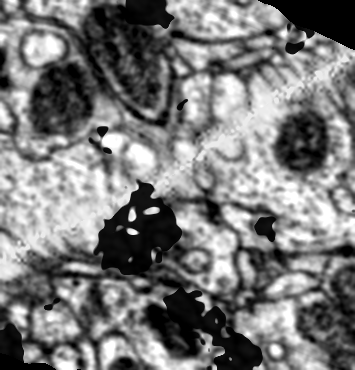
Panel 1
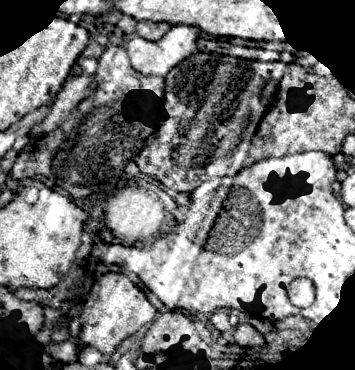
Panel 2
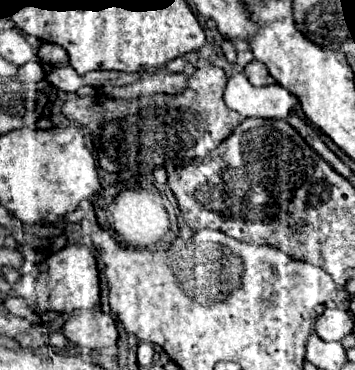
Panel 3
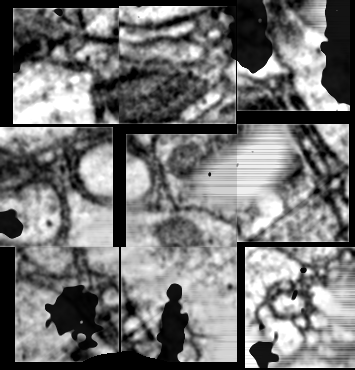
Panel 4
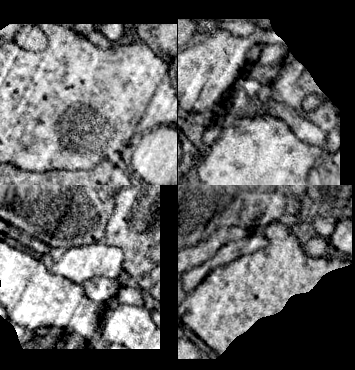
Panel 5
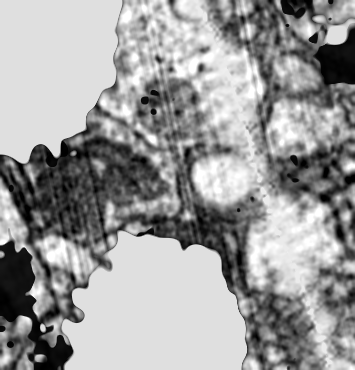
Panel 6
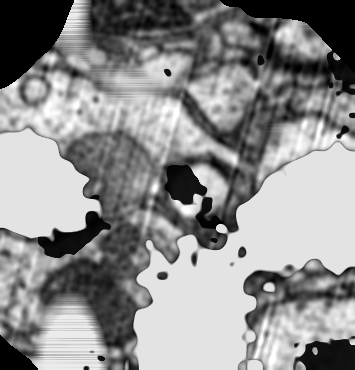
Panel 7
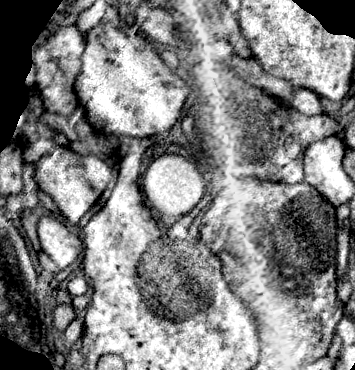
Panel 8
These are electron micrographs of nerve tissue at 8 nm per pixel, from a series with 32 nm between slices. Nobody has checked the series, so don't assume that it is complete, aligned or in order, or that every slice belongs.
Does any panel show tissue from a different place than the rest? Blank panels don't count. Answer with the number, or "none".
1

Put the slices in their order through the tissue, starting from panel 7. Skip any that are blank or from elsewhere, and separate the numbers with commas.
7, 8, 2, 3, 6, 5, 4

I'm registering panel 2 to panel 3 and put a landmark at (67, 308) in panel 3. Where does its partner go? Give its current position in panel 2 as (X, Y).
(131, 332)

